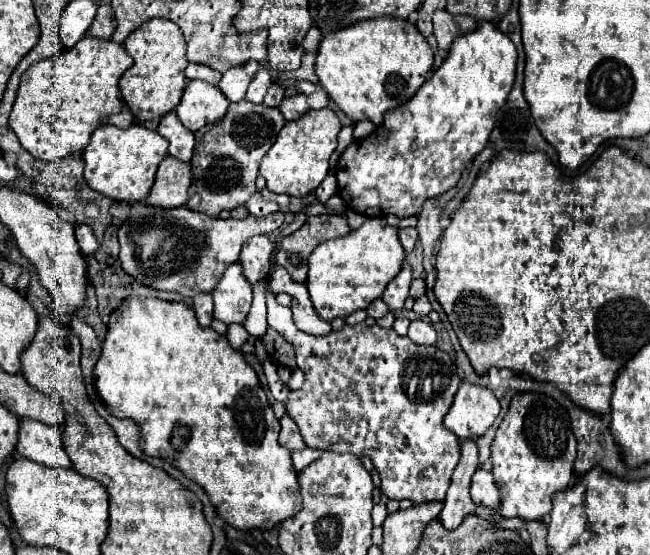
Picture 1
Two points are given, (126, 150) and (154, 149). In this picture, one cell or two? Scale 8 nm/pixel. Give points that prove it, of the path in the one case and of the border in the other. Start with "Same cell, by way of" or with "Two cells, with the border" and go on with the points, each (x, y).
Same cell, by way of (144, 135)

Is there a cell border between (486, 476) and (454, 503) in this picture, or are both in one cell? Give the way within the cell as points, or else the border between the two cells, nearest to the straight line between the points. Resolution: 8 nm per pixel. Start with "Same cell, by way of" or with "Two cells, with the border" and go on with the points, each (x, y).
Two cells, with the border (479, 469), (476, 471), (476, 473), (474, 473), (474, 476), (471, 480), (470, 495), (472, 496), (472, 499), (478, 505), (494, 509), (499, 508)

